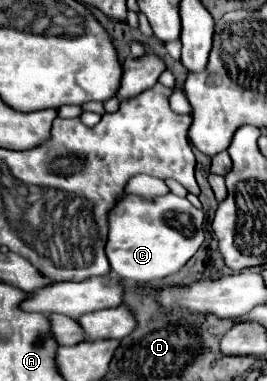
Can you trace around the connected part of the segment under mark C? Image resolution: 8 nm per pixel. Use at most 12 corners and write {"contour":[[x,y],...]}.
{"contour":[[124,192],[106,256],[134,282],[176,274],[204,242],[204,212],[174,194]]}

